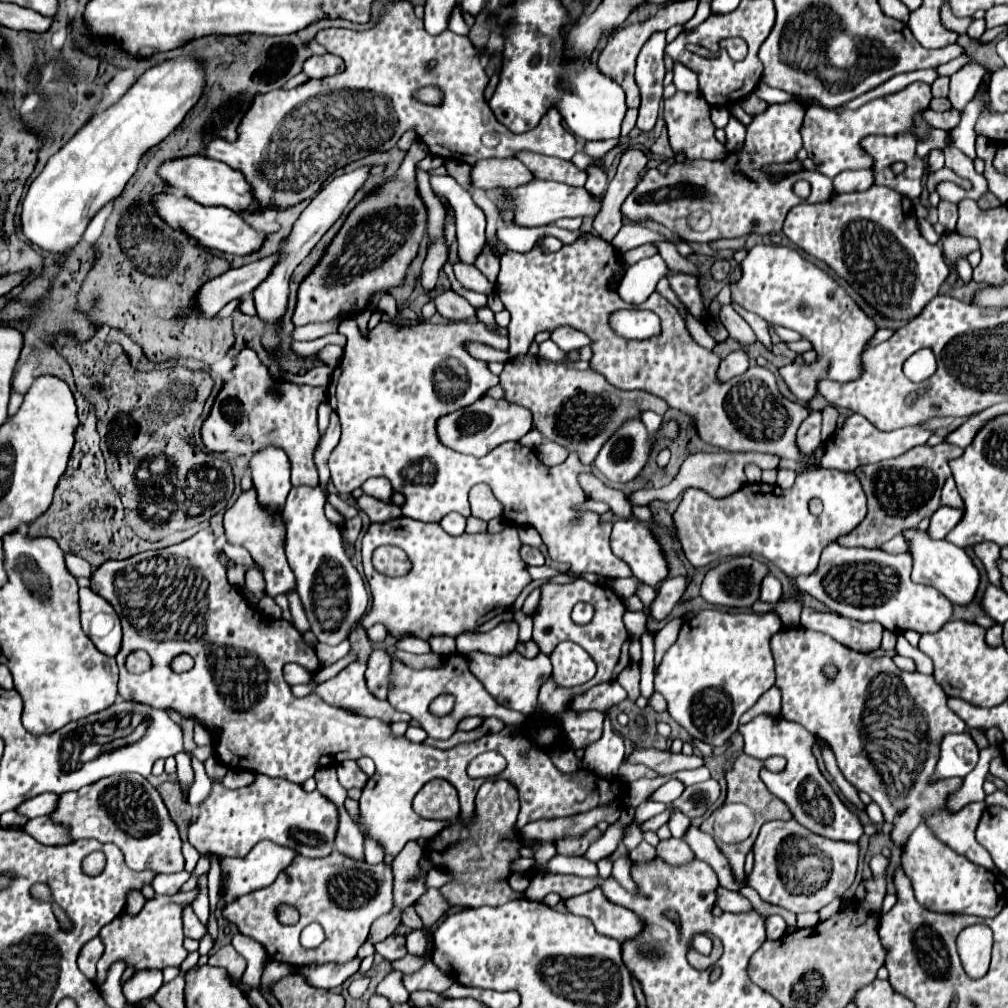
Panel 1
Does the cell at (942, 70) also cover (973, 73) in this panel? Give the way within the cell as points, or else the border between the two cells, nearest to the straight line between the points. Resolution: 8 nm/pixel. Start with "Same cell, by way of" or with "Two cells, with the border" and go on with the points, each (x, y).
Two cells, with the border (950, 78), (952, 74), (956, 74), (958, 70), (961, 70), (968, 63), (974, 61)

